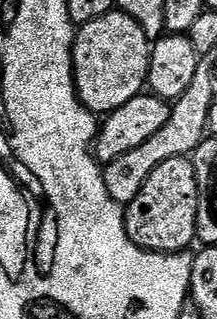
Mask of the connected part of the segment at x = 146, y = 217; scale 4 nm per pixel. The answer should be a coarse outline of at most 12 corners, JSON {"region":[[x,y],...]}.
{"region":[[190,157],[165,160],[126,203],[142,250],[196,241],[199,189]]}

